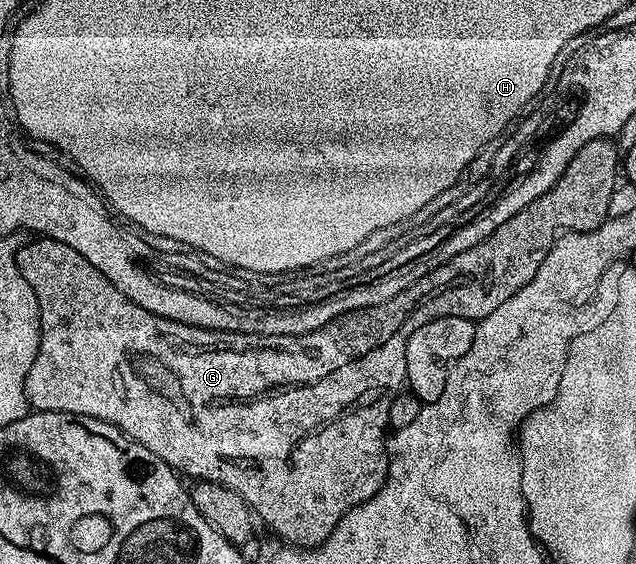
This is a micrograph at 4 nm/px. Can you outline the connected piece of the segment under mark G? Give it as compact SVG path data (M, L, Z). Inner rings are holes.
M610 138L588 140L588 144L584 144L584 148L580 148L576 152L576 156L572 156L572 160L568 164L568 168L564 168L560 180L556 180L556 184L552 184L552 188L548 192L544 192L544 196L532 200L532 204L528 204L520 212L516 212L516 216L504 220L504 224L500 224L500 228L496 228L496 232L492 232L487 238L480 240L480 244L452 256L452 260L448 260L440 268L428 272L423 278L413 282L404 292L392 296L387 302L382 302L379 306L366 306L363 310L349 310L347 314L339 314L334 321L319 325L317 330L310 330L307 334L276 334L273 332L254 334L255 332L245 330L209 330L208 328L158 316L150 312L148 308L142 308L140 304L130 300L116 284L110 282L108 276L97 270L84 256L80 256L80 252L76 252L76 248L68 248L68 244L60 244L60 240L39 237L34 240L38 242L32 243L31 246L30 243L23 245L16 255L18 267L24 276L24 280L28 280L32 292L36 292L36 300L42 316L42 340L36 360L26 377L26 398L29 399L34 410L72 412L80 416L99 418L112 423L113 426L118 426L129 438L134 438L140 444L144 444L144 448L148 448L148 452L156 452L156 456L160 456L160 460L167 462L179 475L185 476L187 479L190 477L190 480L218 482L222 486L227 486L229 490L236 491L250 505L251 511L261 521L263 518L280 537L286 538L282 540L287 543L298 548L321 546L324 540L328 540L328 536L334 531L336 524L340 524L340 520L349 510L364 504L372 496L376 496L376 492L380 492L380 488L386 482L386 473L388 472L386 444L388 427L390 426L389 405L392 404L392 400L395 400L398 394L403 392L407 385L405 346L408 344L409 337L421 325L428 324L429 321L436 320L437 317L458 316L473 320L483 318L488 316L488 312L500 308L500 304L504 304L504 300L516 296L516 292L520 292L520 288L524 288L524 284L528 284L532 280L532 276L536 276L540 264L544 264L544 256L548 256L548 252L559 234L588 232L600 228L606 223L607 218L609 218L608 204L612 200L613 190L620 185L618 174L620 178L619 147ZM444 282L446 282L444 292L430 298L424 306L420 306L416 312L412 312L412 316L408 316L408 310L414 306L414 302L420 296L424 296L426 292L430 292L432 288L436 288Z

